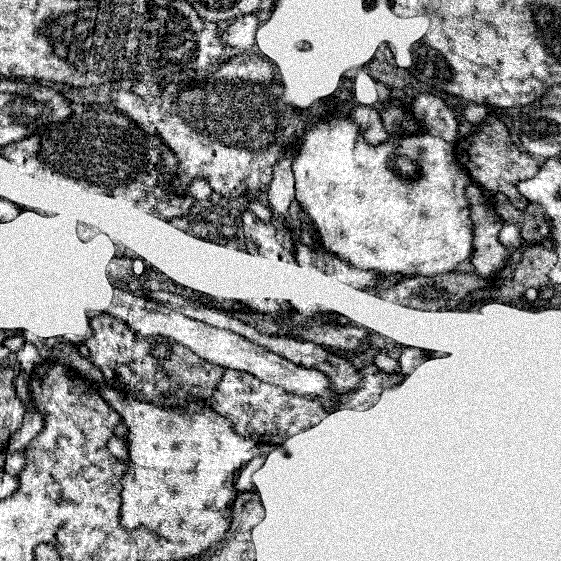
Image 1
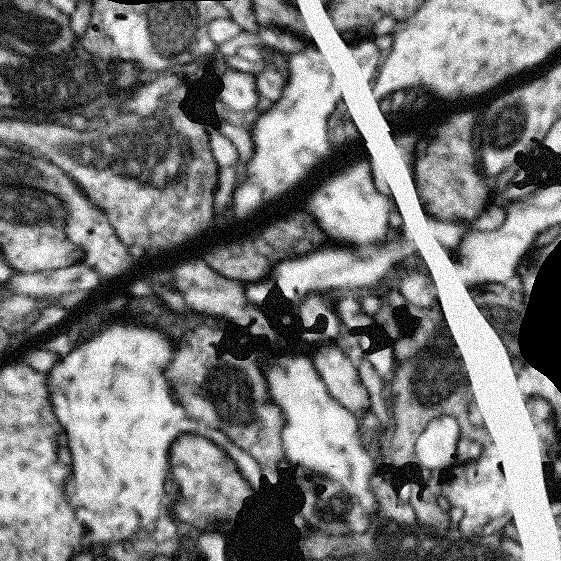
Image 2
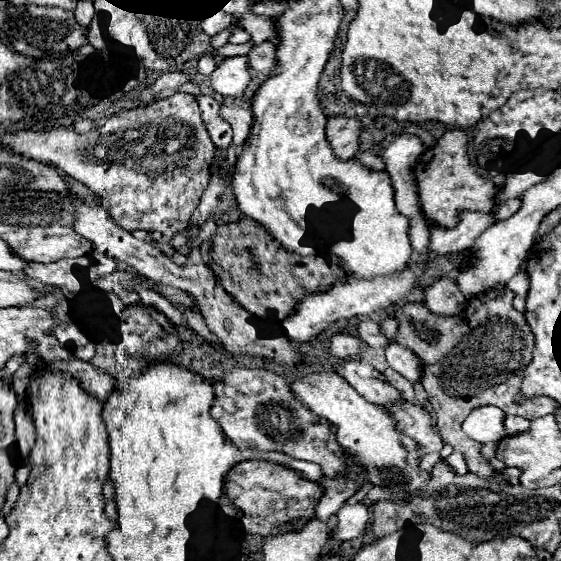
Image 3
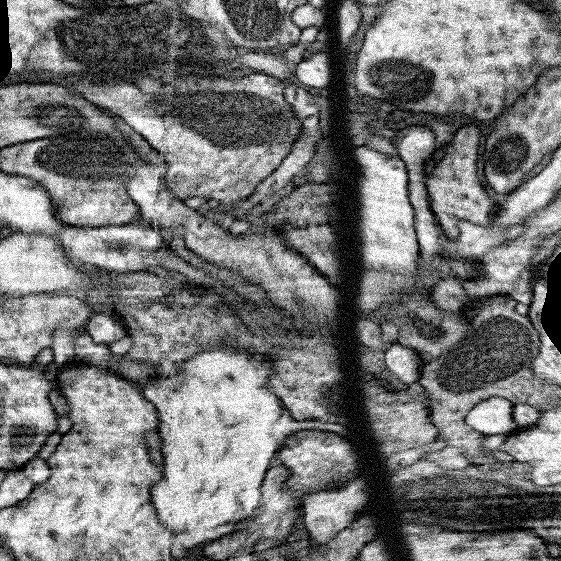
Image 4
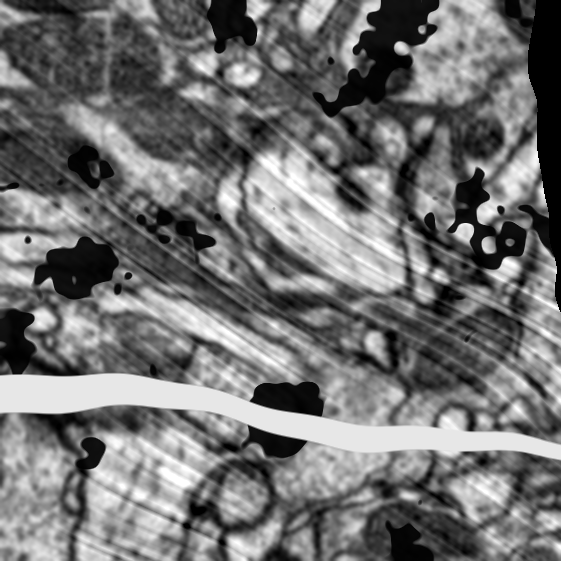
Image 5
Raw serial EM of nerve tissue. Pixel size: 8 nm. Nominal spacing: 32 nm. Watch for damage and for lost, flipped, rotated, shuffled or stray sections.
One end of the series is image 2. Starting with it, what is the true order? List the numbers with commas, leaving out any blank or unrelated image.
2, 3, 4, 5, 1

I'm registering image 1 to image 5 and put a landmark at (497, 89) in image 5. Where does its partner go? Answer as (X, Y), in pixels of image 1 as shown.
(545, 98)

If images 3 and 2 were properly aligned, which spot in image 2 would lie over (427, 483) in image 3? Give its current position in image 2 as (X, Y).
(365, 511)

